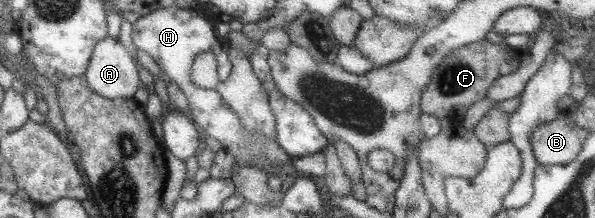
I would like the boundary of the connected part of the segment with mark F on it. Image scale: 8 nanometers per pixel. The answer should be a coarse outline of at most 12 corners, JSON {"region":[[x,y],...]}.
{"region":[[485,37],[439,61],[420,112],[452,119],[517,70],[522,51]]}

